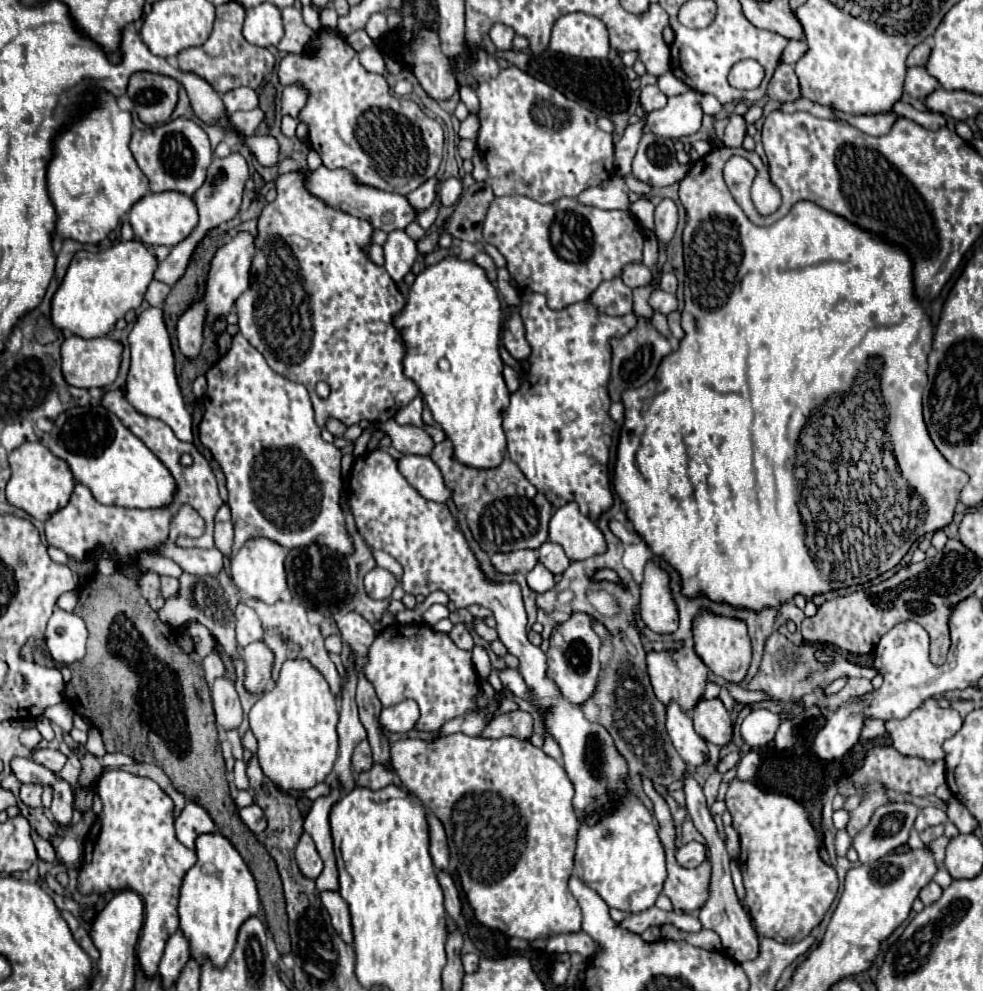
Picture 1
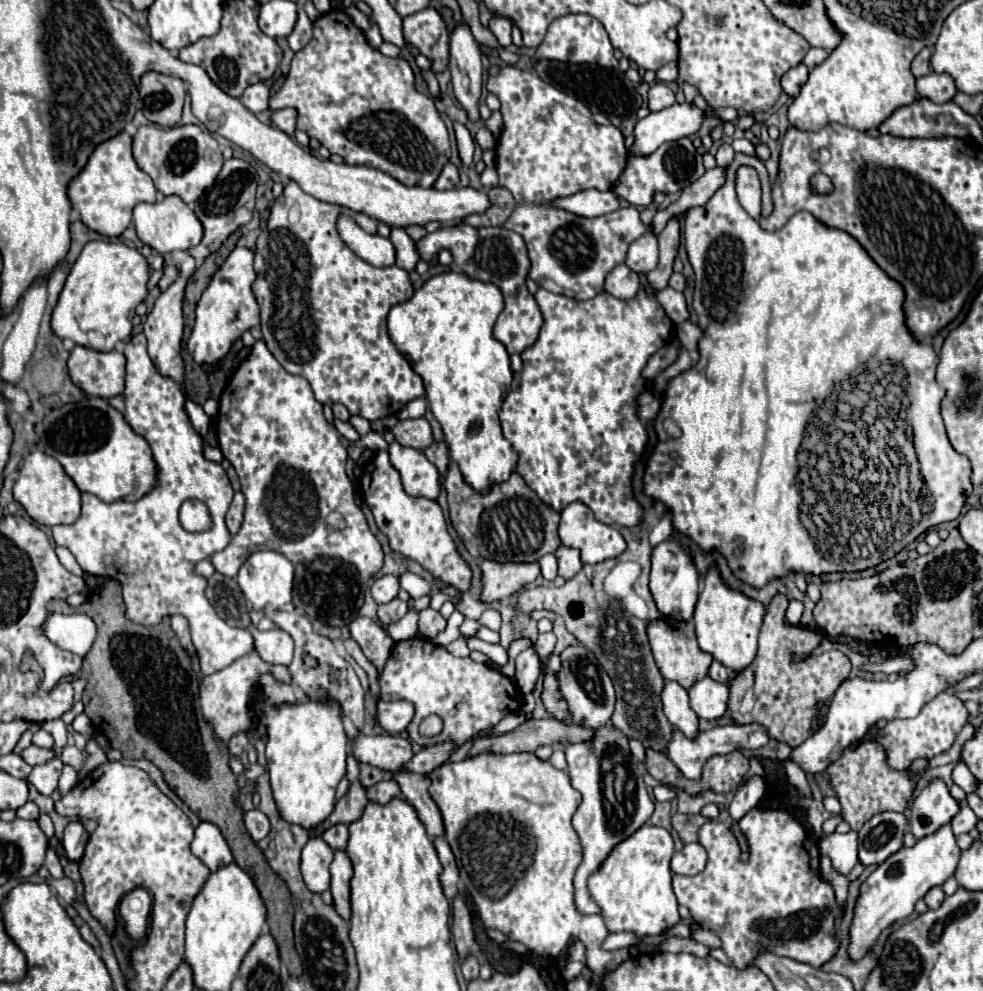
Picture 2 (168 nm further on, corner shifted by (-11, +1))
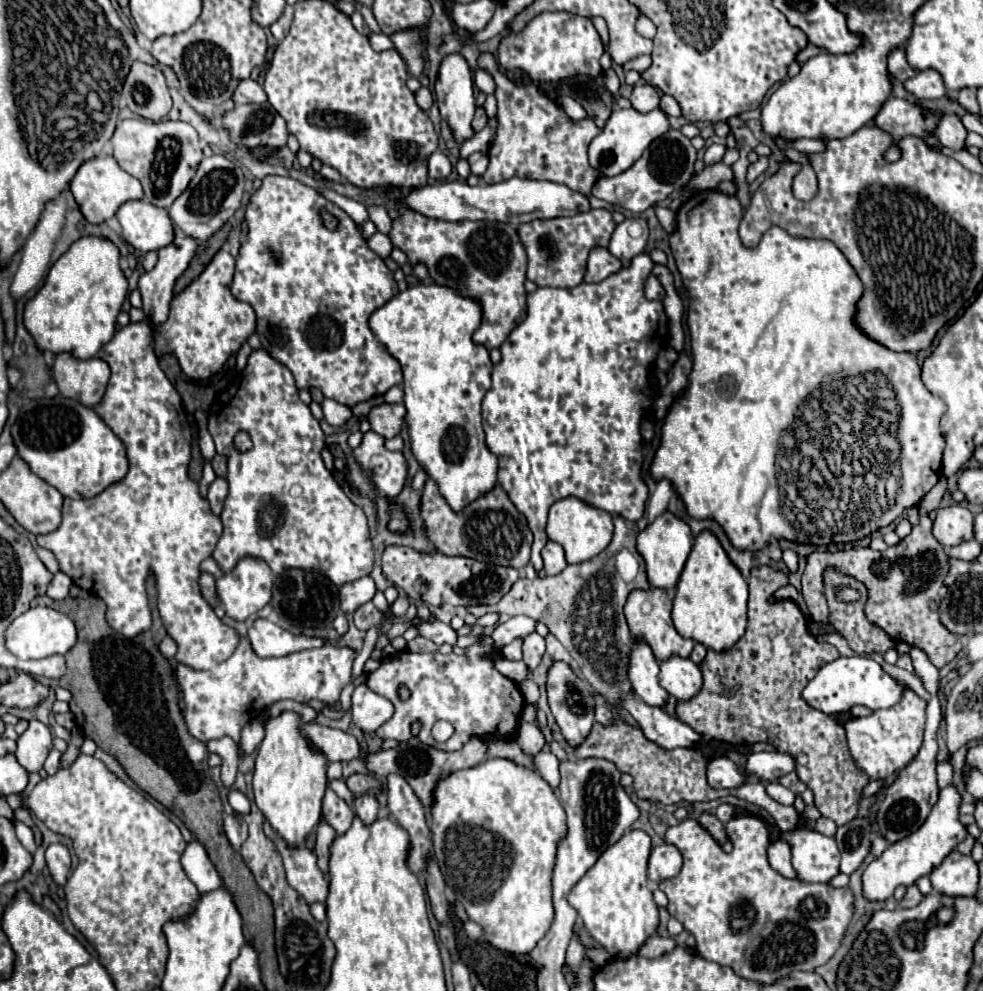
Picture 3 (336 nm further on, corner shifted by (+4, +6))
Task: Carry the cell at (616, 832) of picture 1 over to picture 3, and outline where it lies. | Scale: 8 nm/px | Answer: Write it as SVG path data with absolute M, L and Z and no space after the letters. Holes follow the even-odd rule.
M627 830L613 846L609 846L595 866L573 886L569 904L577 908L587 932L613 956L629 958L639 946L657 932L659 912L653 900L651 882L647 878L647 862L651 854L651 838L643 830Z

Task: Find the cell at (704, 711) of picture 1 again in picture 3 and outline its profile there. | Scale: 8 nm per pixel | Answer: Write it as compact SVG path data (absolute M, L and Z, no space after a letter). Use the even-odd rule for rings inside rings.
M675 656L665 662L659 662L659 666L661 666L661 674L659 674L661 686L679 702L691 700L703 688L701 668L693 664L689 658Z

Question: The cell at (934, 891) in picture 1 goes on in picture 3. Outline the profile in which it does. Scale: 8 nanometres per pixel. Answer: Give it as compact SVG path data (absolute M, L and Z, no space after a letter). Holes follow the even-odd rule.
M913 884L913 886L909 886L907 888L907 894L905 894L905 898L901 900L901 908L913 908L913 906L917 906L919 902L923 900L923 894L919 892L919 888Z

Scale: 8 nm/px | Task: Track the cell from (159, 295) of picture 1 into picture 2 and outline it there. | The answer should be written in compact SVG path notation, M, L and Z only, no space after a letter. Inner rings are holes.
M174 263L164 265L164 275L162 275L162 279L160 279L158 287L160 287L162 291L166 291L166 289L176 281L176 277L178 277L178 267L176 267Z

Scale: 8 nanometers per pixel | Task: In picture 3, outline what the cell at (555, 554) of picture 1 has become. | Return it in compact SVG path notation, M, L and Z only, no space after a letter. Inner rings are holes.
M547 542L545 548L541 550L541 556L543 556L543 562L545 562L547 576L555 576L567 566L563 546L559 546L557 542Z

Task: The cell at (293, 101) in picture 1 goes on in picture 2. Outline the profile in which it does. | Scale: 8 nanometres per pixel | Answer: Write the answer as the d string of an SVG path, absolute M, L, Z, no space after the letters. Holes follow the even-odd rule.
M288 107L288 109L280 109L280 111L272 111L270 123L272 123L276 129L284 131L286 135L294 137L294 129L296 129L296 109L290 109L290 107Z

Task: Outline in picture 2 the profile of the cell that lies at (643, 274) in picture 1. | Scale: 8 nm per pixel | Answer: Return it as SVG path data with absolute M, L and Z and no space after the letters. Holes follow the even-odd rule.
M652 229L630 245L626 265L636 273L648 273L658 265L658 237L652 233Z

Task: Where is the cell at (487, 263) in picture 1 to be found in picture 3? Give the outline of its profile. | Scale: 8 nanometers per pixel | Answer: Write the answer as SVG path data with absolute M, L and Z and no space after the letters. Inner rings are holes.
M413 210L401 212L399 220L393 222L389 232L393 246L401 248L411 266L425 262L431 278L463 296L471 296L481 302L483 322L473 334L477 344L483 344L487 350L499 348L509 332L525 320L525 270L527 256L519 242L517 228L509 222L445 222L433 220Z

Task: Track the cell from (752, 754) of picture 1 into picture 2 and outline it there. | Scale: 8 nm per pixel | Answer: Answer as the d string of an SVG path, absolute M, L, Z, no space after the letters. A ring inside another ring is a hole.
M752 777L748 779L734 795L732 803L730 803L730 815L734 821L740 821L750 809L754 809L758 805L758 801L764 797L766 793L766 785L762 783L760 777Z

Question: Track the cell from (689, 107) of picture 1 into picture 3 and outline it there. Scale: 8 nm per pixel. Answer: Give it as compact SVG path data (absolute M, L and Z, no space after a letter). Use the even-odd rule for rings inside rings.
M615 108L611 118L607 120L605 128L601 130L601 134L589 144L589 162L593 164L593 168L599 170L601 176L617 176L617 172L623 172L635 160L641 158L641 154L649 146L649 142L653 142L655 138L665 134L669 128L671 126L669 126L667 114L659 108L655 108L647 114L641 114L633 108L629 108L629 110Z

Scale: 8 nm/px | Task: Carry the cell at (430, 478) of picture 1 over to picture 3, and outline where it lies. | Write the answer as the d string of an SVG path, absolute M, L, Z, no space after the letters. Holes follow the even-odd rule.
M367 432L359 448L355 448L355 458L359 466L371 476L377 492L381 496L395 498L401 494L407 480L407 460L403 452L391 452L385 448L385 438L377 432Z

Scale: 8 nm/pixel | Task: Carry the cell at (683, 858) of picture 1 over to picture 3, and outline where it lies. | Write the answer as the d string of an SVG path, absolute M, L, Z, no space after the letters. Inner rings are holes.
M661 844L661 846L653 848L653 852L651 852L649 870L647 870L649 880L661 882L661 880L673 878L681 870L681 864L683 864L683 856L681 856L679 848L673 844Z

